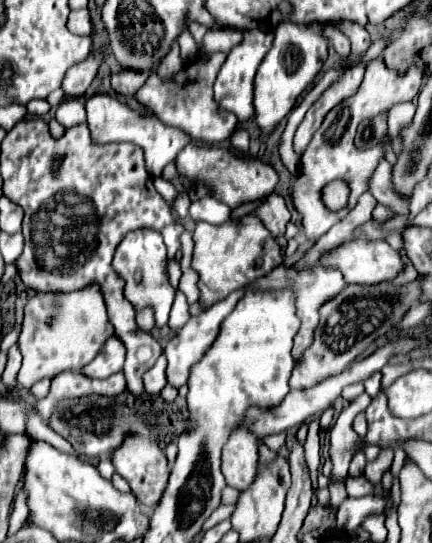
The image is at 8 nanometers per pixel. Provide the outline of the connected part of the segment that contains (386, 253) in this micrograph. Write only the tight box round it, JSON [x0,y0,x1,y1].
[322,240,406,286]

